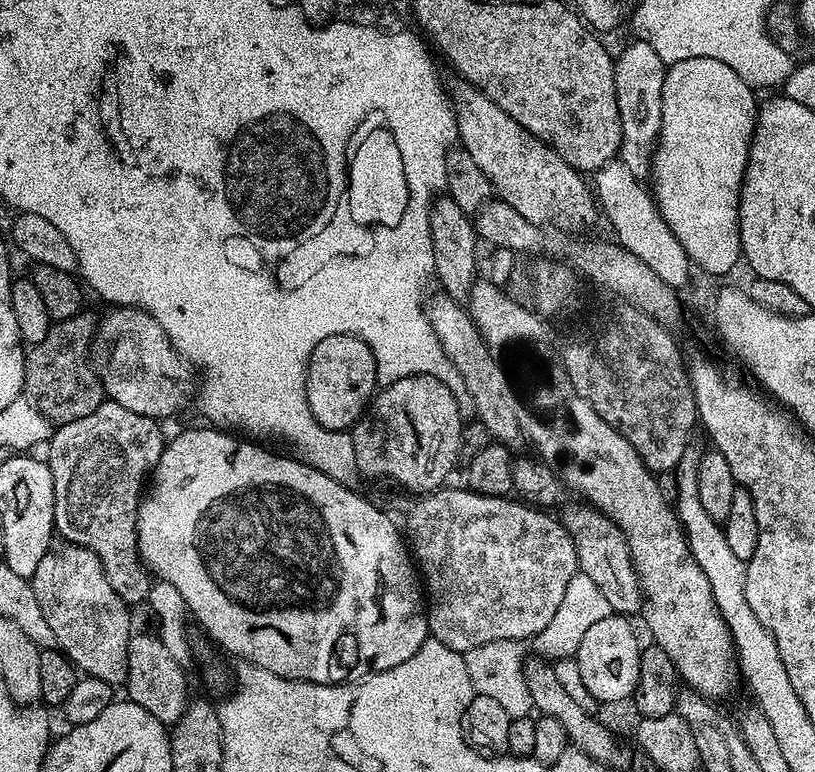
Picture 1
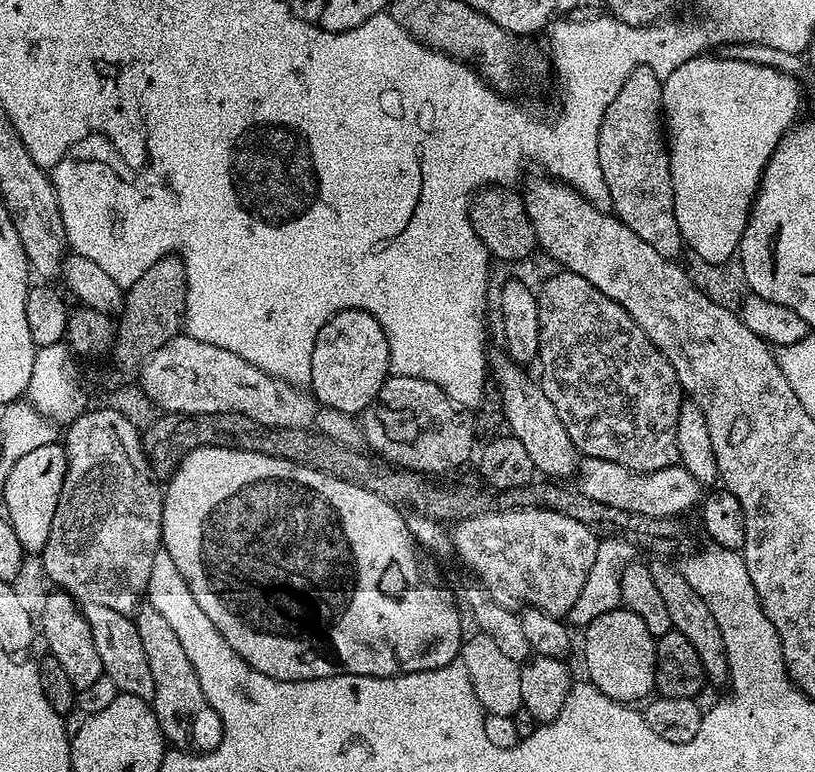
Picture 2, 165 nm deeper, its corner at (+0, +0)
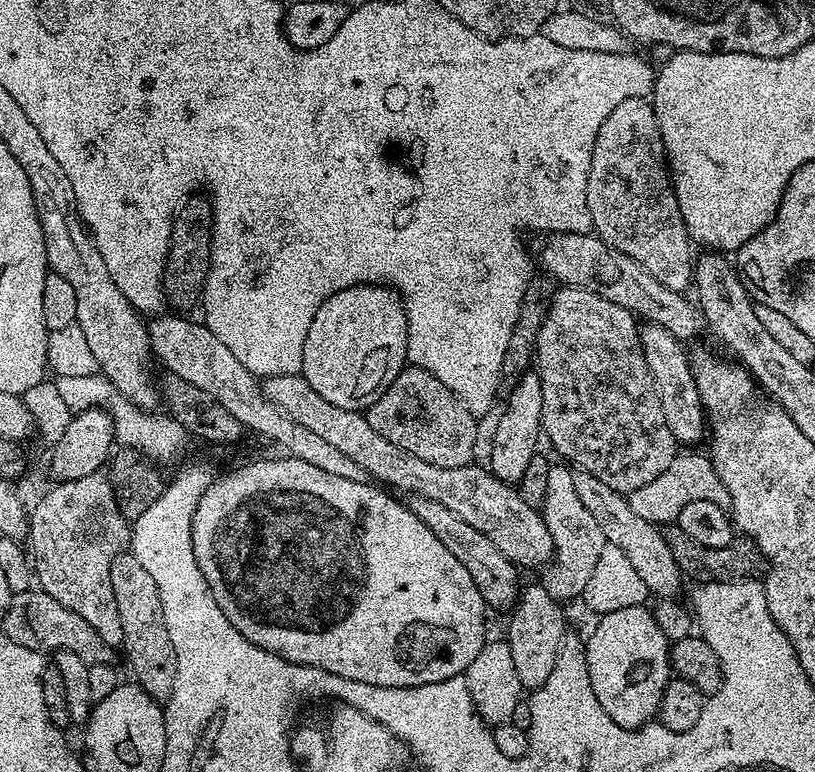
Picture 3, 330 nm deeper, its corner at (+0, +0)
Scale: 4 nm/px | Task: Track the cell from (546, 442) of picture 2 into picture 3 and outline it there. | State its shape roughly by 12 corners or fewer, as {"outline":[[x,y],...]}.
{"outline":[[576,470],[578,498],[649,593],[679,597],[663,531],[625,493]]}

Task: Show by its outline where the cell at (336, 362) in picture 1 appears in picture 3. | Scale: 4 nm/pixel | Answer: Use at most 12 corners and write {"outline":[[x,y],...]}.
{"outline":[[359,284],[326,298],[300,375],[363,413],[407,359],[400,293]]}

